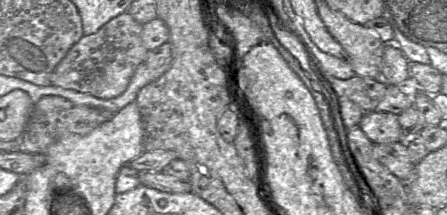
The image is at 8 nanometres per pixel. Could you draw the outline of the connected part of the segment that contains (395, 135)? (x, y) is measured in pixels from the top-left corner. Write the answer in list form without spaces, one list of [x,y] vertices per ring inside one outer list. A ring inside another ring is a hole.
[[[379,111],[366,112],[359,126],[375,144],[406,142],[396,114]]]

